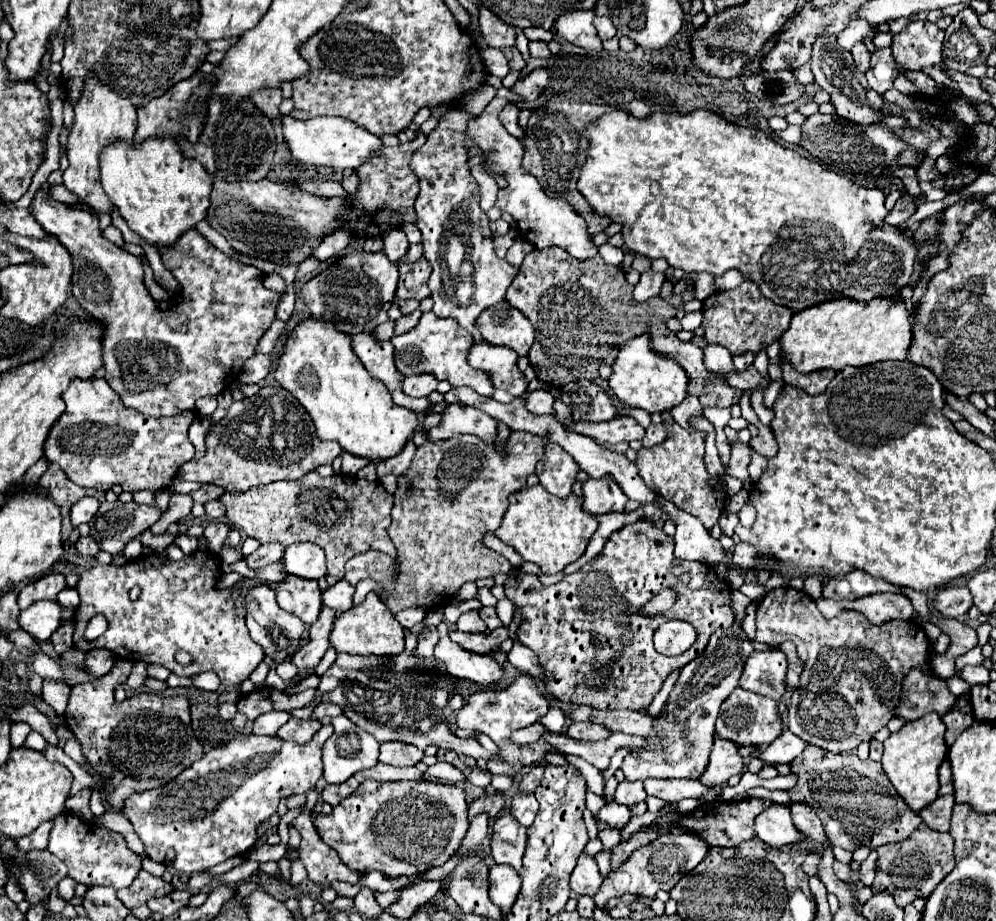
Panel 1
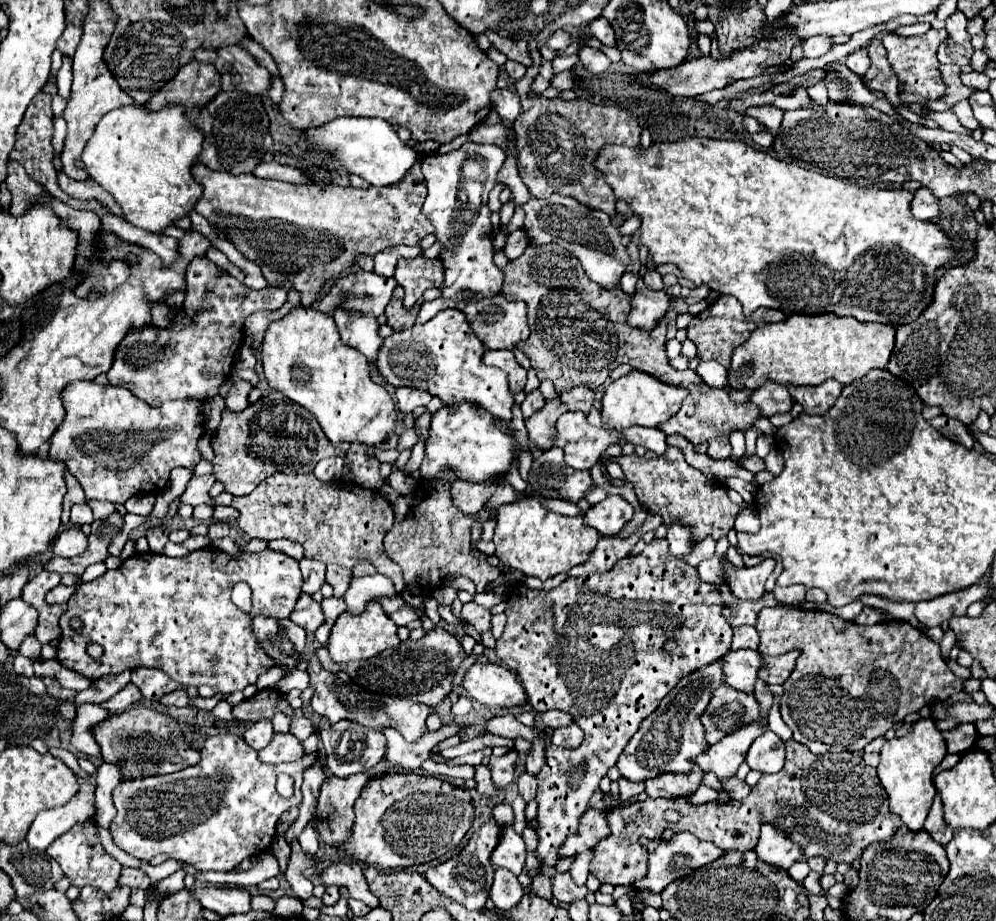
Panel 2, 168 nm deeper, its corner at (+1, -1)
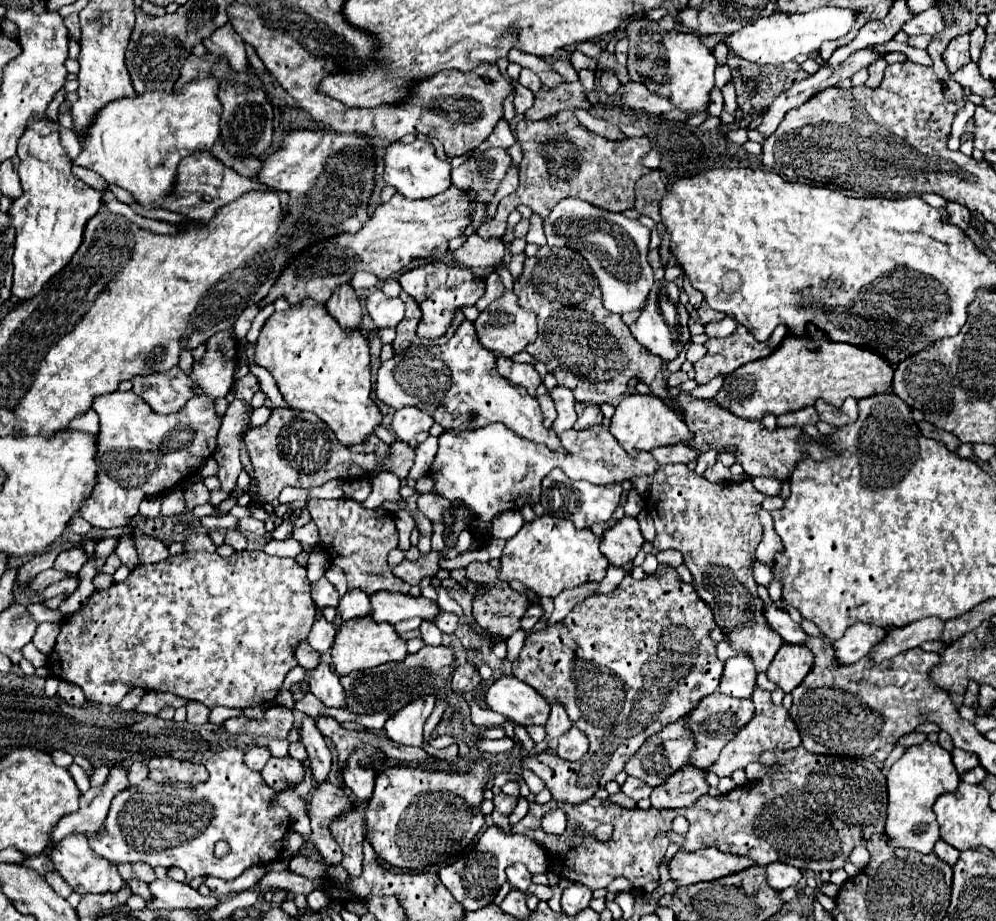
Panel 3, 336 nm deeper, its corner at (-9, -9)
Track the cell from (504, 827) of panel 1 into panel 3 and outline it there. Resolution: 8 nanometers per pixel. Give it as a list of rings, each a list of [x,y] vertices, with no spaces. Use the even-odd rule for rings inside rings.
[[[509,865],[507,867],[507,881],[511,887],[525,891],[531,885],[531,873],[525,865]]]

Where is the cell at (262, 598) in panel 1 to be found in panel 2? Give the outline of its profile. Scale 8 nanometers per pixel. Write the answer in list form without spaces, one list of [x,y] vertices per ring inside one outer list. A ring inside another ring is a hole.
[[[255,617],[253,633],[261,647],[283,667],[293,667],[305,649],[305,629],[285,619]]]

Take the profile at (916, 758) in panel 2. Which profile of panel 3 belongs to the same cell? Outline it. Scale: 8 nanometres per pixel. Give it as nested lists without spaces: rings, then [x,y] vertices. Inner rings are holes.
[[[925,739],[921,745],[905,749],[903,757],[893,763],[887,773],[889,803],[887,803],[887,835],[895,845],[915,849],[919,853],[931,853],[939,839],[939,825],[933,813],[933,803],[941,793],[955,791],[959,785],[959,773],[953,765],[951,753],[939,743]]]

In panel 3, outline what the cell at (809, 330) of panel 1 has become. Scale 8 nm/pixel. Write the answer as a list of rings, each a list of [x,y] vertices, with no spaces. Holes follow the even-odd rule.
[[[815,327],[807,329],[815,349],[809,349],[803,337],[787,335],[779,349],[775,349],[769,357],[741,365],[731,375],[727,375],[725,385],[721,393],[717,393],[715,401],[725,409],[729,407],[731,413],[743,419],[761,419],[765,413],[779,415],[795,411],[813,405],[817,399],[839,407],[847,397],[863,399],[875,393],[885,393],[891,387],[893,363],[885,361],[879,353],[861,349],[857,345],[831,341]]]

